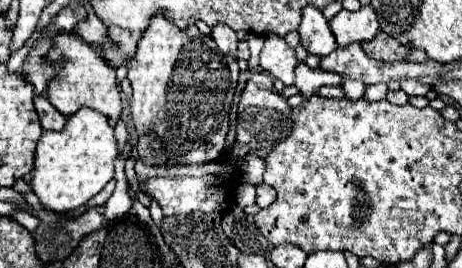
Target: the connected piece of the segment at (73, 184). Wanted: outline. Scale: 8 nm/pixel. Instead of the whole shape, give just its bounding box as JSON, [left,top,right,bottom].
[30,107,118,213]

